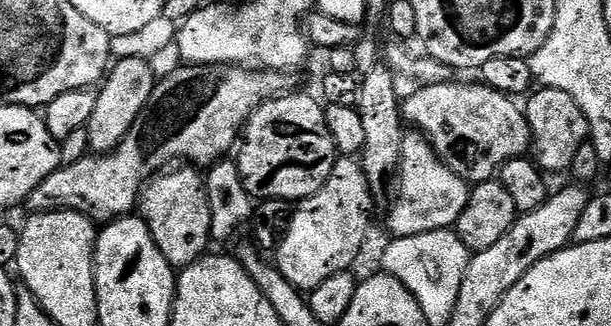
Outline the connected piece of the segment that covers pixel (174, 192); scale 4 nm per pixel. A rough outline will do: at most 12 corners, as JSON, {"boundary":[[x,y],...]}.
{"boundary":[[197,169],[140,191],[140,217],[172,267],[211,249],[212,212]]}

